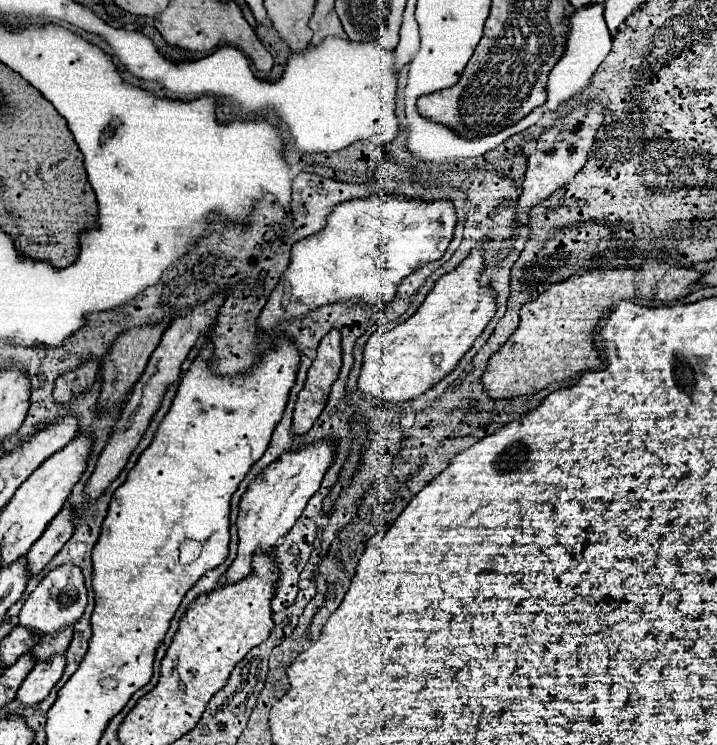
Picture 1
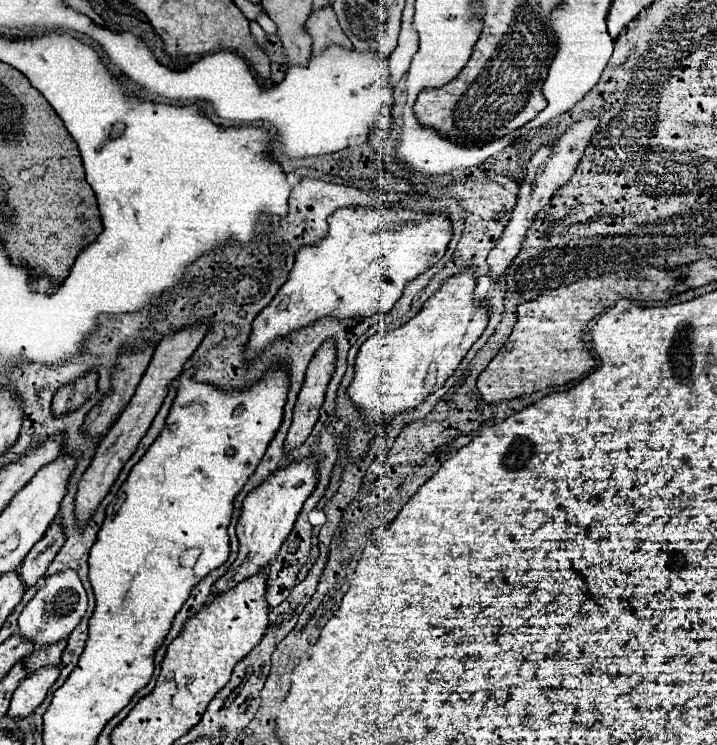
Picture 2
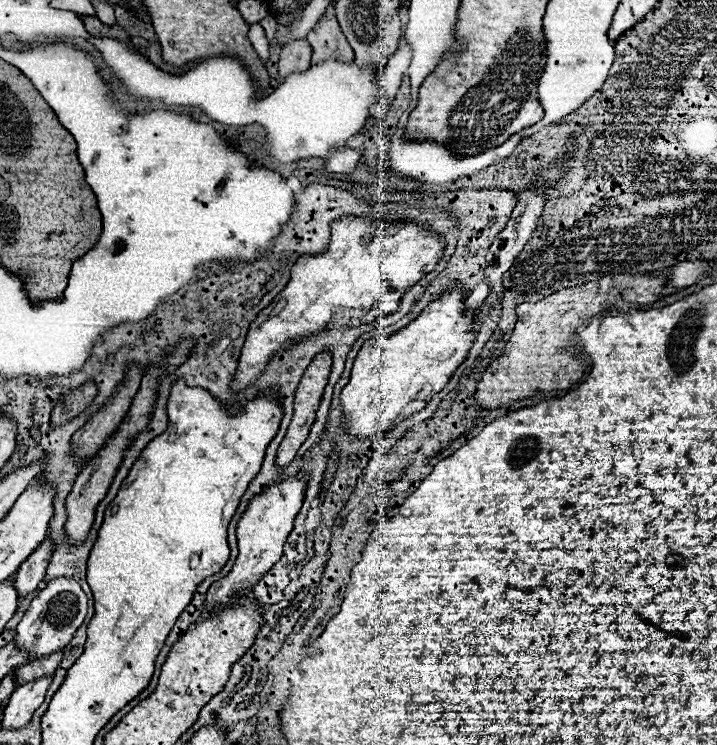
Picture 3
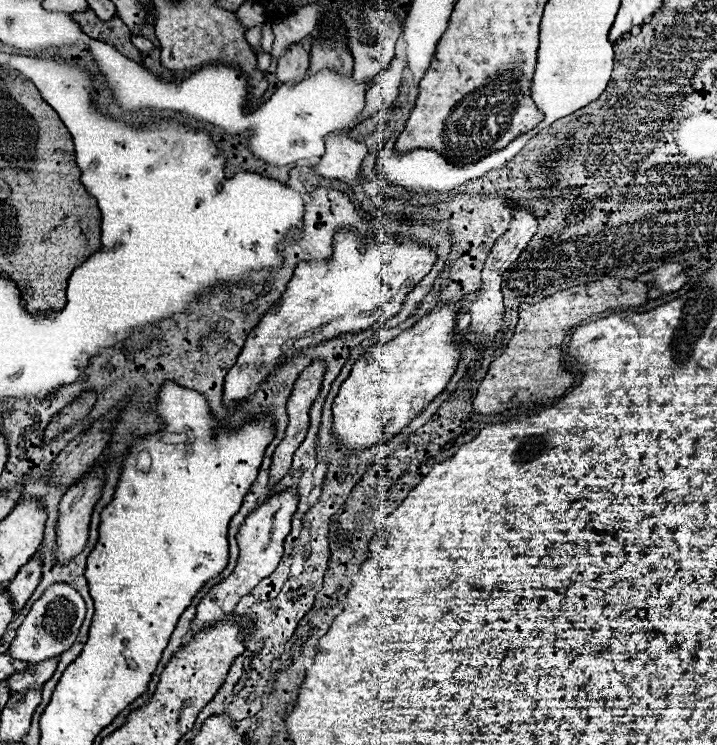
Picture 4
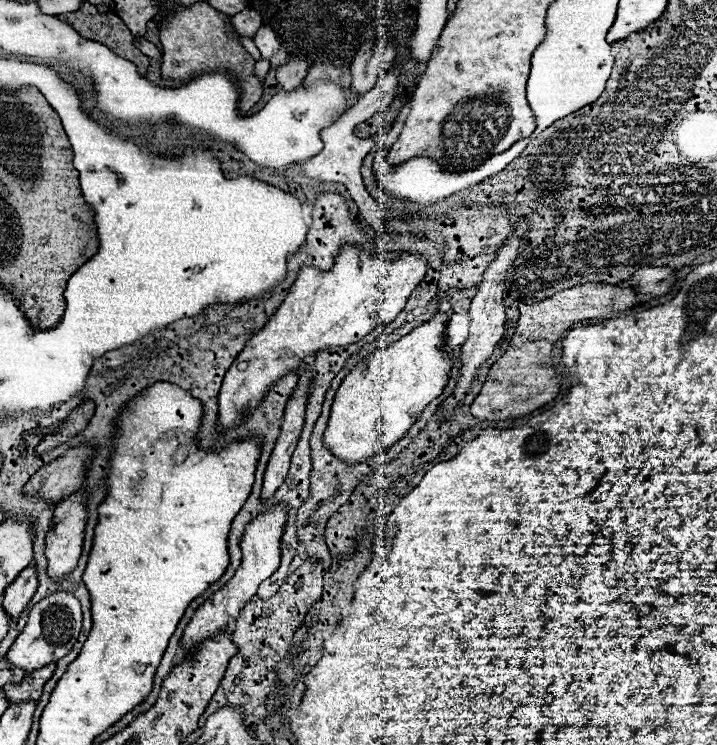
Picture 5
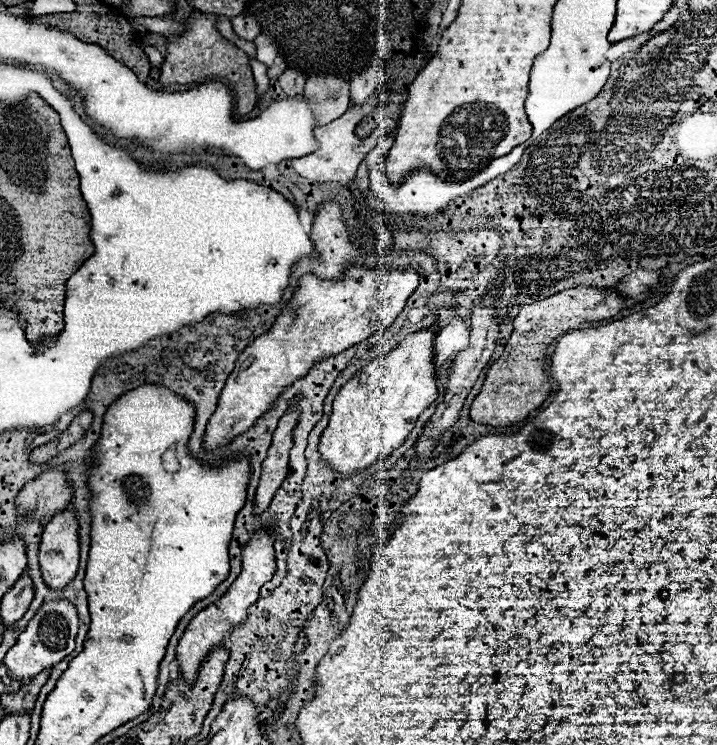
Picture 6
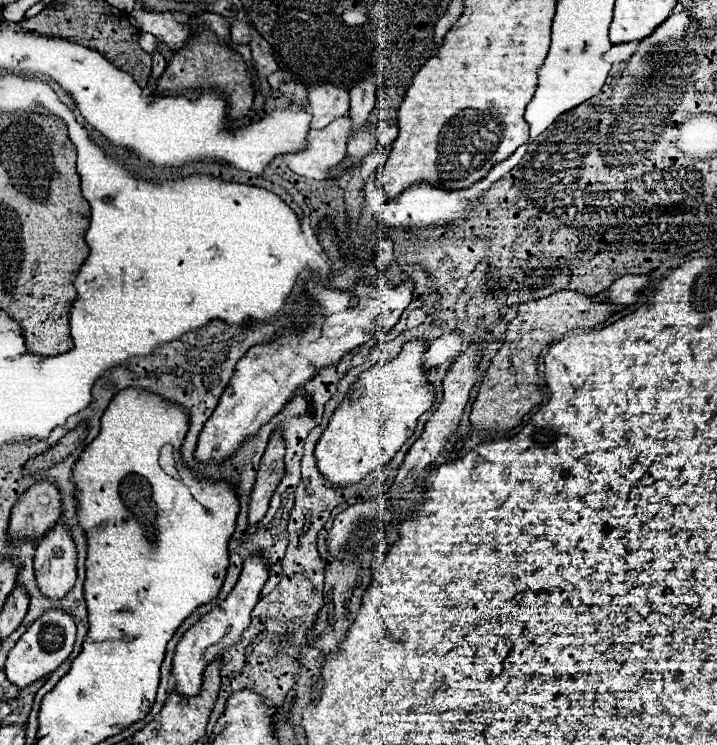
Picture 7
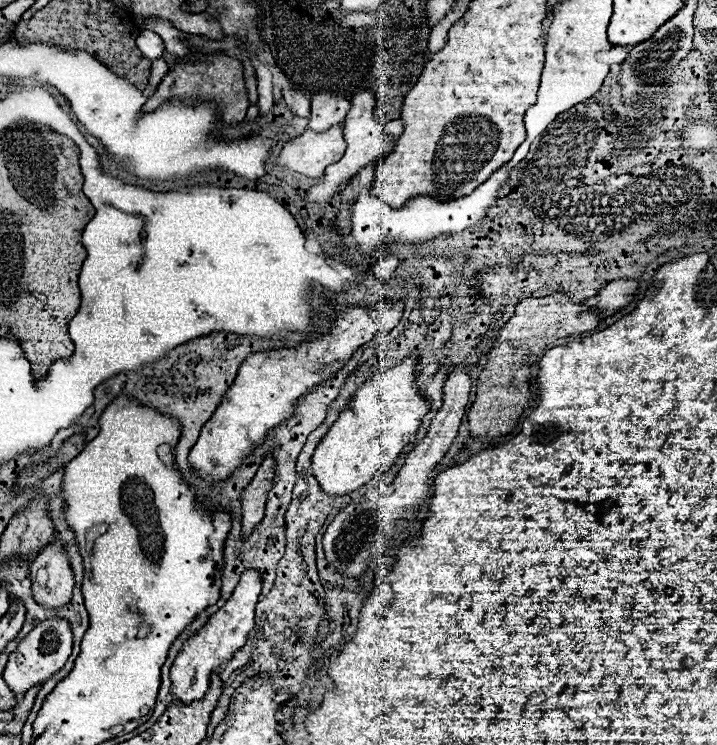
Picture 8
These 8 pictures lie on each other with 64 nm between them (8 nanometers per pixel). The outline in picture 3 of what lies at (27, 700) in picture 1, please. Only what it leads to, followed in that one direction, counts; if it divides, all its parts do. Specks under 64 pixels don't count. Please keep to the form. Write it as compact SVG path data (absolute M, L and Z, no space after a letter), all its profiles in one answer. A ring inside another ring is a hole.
M42 676L36 678L32 682L26 682L22 686L18 686L8 702L8 706L4 708L4 720L2 726L4 728L22 728L30 722L34 710L44 702L46 690L52 682L52 676Z

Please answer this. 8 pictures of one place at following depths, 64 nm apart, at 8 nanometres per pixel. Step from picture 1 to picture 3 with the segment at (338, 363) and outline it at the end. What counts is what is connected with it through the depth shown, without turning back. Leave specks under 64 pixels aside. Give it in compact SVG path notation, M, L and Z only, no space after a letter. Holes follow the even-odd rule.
M328 350L320 352L306 368L306 372L300 380L300 386L298 386L296 400L294 400L294 414L292 414L290 428L278 448L276 464L280 468L288 466L292 462L298 448L308 438L310 426L314 424L316 410L322 400L322 392L330 378L330 370L332 370L332 354Z

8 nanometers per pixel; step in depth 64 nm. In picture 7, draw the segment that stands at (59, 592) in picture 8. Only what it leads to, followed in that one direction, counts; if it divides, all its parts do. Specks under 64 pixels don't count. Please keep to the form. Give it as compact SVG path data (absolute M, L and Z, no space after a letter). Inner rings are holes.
M56 522L36 546L34 570L36 582L44 596L60 600L76 582L76 546L70 526Z

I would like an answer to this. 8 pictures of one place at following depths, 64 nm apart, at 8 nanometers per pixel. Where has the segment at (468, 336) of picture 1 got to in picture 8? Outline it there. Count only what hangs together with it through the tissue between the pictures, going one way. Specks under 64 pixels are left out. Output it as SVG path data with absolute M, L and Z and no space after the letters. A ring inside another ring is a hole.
M412 354L398 366L374 372L338 414L312 456L312 470L326 494L344 496L358 490L376 472L390 470L404 446L414 442L422 416L430 408L428 398L420 394L416 384L416 366L418 356Z

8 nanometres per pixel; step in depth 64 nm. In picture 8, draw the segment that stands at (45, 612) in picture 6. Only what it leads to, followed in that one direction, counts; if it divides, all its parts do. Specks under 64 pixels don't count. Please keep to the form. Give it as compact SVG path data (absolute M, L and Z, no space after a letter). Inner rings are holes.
M48 618L40 622L20 644L18 648L8 656L6 670L2 672L6 684L14 690L14 694L20 698L26 690L32 686L38 686L52 678L68 660L72 654L72 628L64 618Z

